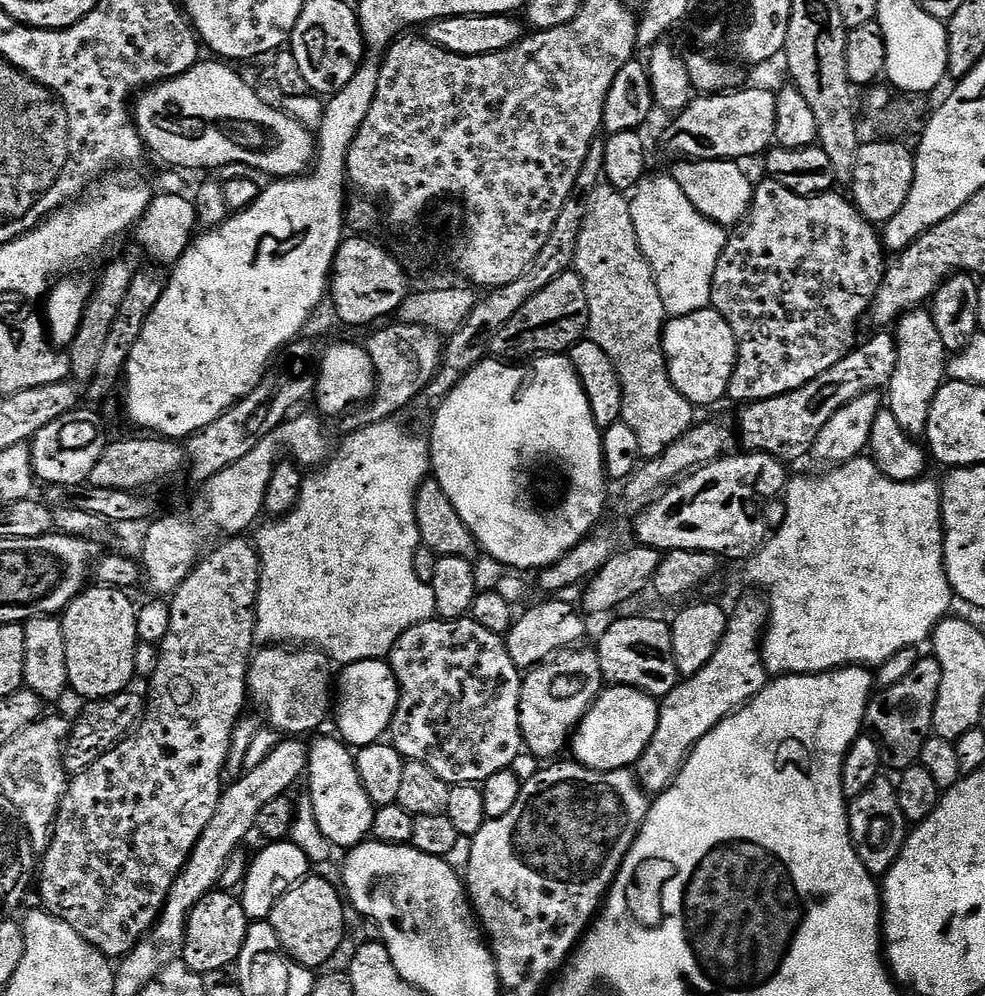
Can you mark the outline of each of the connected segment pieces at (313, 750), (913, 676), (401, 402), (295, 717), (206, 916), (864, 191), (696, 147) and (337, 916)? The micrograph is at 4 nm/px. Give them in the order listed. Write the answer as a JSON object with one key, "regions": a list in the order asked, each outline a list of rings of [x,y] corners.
{"regions":[[[[335,735],[311,742],[308,748],[307,795],[312,801],[314,818],[333,849],[351,850],[369,839],[376,808],[358,778],[353,749]]],[[[924,654],[919,657],[917,664],[904,678],[893,685],[885,687],[879,694],[873,695],[868,702],[868,709],[864,715],[864,728],[867,735],[874,738],[880,751],[880,763],[885,769],[893,768],[896,774],[904,772],[917,763],[922,750],[929,743],[928,736],[933,735],[934,706],[938,702],[938,690],[942,686],[942,666],[938,666],[935,656]]],[[[395,322],[389,328],[377,327],[372,337],[366,341],[366,347],[372,365],[376,367],[377,385],[374,395],[367,401],[368,412],[353,411],[343,417],[348,430],[363,428],[366,424],[377,424],[383,420],[399,417],[400,411],[411,400],[415,401],[432,380],[432,375],[440,367],[442,355],[441,333],[430,330],[421,324]]],[[[264,646],[259,649],[251,657],[250,660],[250,667],[248,670],[248,694],[251,700],[251,703],[254,705],[257,704],[258,707],[264,711],[264,716],[269,725],[279,731],[281,734],[287,734],[289,737],[292,738],[300,738],[303,737],[303,732],[312,732],[315,728],[320,728],[324,724],[324,719],[329,719],[330,713],[333,711],[334,708],[334,672],[332,676],[332,668],[334,669],[333,661],[330,659],[327,652],[321,652],[317,650],[315,647],[312,646],[304,646],[297,650],[295,647],[292,646]]],[[[210,891],[194,905],[192,913],[188,915],[182,959],[192,972],[203,974],[210,970],[222,970],[222,966],[230,966],[239,961],[250,919],[248,920],[249,909],[234,897],[236,896],[231,891]]],[[[892,140],[861,143],[858,162],[854,162],[850,199],[873,226],[883,226],[894,218],[894,214],[898,214],[898,210],[902,210],[902,206],[906,206],[915,173],[916,157],[911,147],[908,149],[906,145],[895,144]]],[[[745,87],[693,99],[664,132],[664,148],[676,158],[743,161],[743,156],[767,153],[776,139],[777,93]]],[[[309,875],[285,892],[267,913],[267,923],[272,925],[274,934],[280,939],[281,949],[303,968],[319,970],[343,940],[345,901],[338,888],[336,893],[336,888],[333,881]]]]}

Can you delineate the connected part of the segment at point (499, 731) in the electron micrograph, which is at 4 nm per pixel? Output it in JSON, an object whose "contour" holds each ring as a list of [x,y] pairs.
{"contour":[[[471,618],[443,622],[430,619],[425,624],[419,624],[410,630],[406,630],[402,634],[402,638],[398,638],[398,642],[390,653],[390,663],[393,674],[396,675],[397,682],[400,685],[402,701],[402,706],[396,709],[396,715],[392,719],[390,740],[391,743],[395,744],[405,761],[417,760],[426,766],[430,766],[430,770],[434,770],[434,774],[438,774],[438,778],[442,778],[450,786],[454,784],[480,786],[483,785],[486,778],[490,778],[490,774],[498,774],[502,770],[512,768],[515,765],[515,760],[519,758],[520,752],[522,753],[524,748],[524,735],[520,733],[520,682],[522,672],[521,669],[514,666],[514,662],[510,662],[508,645],[504,636],[486,630],[486,626],[478,626],[478,622]]]}

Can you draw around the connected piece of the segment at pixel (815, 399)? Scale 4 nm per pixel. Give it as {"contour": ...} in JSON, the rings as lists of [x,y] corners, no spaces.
{"contour":[[[891,335],[872,336],[864,345],[853,347],[830,370],[818,374],[806,386],[769,400],[753,400],[745,403],[740,412],[738,444],[748,452],[765,452],[768,456],[800,456],[811,453],[812,444],[818,438],[818,430],[863,392],[887,389],[896,365],[896,341]]]}

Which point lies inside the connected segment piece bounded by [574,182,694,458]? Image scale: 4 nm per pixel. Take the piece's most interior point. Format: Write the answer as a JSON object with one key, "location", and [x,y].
{"location":[626,316]}

